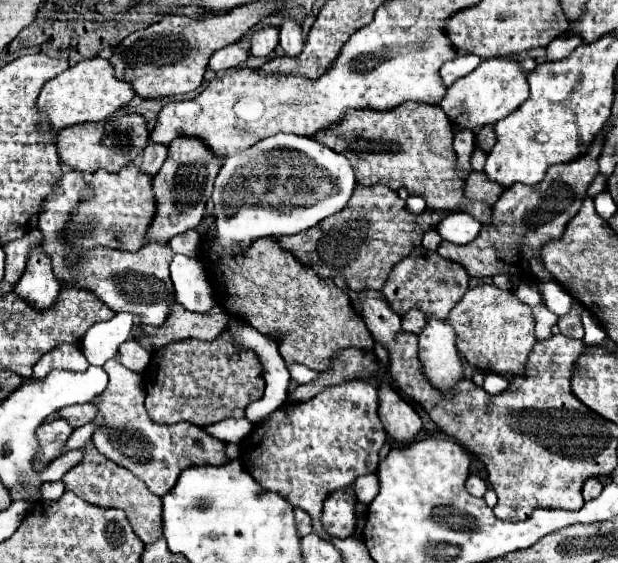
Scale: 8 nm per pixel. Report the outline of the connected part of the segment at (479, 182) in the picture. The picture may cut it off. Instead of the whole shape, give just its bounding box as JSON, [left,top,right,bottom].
[465,172,503,206]

